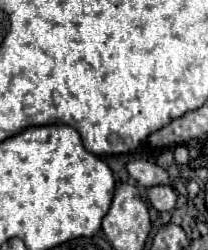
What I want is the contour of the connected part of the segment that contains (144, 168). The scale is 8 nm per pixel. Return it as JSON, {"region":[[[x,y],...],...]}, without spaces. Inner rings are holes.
{"region":[[[143,158],[129,160],[125,164],[125,168],[127,168],[127,172],[129,172],[129,176],[133,180],[137,180],[141,186],[147,186],[147,188],[149,186],[157,186],[157,184],[165,184],[169,180],[167,172],[163,168],[159,168],[151,160],[143,160]]]}

